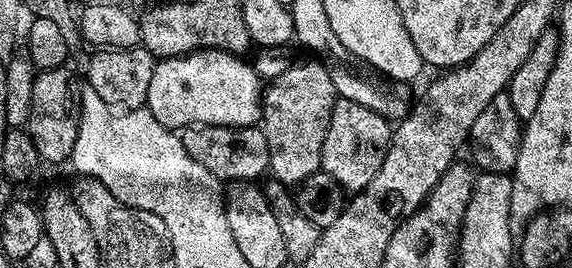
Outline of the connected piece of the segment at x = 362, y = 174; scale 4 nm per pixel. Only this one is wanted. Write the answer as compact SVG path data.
M337 100L330 115L326 139L322 143L321 170L329 173L344 188L345 194L361 193L366 183L370 183L370 179L378 175L382 159L386 159L388 144L392 141L392 130L389 118L381 113L370 111L370 107L362 107L362 103Z

